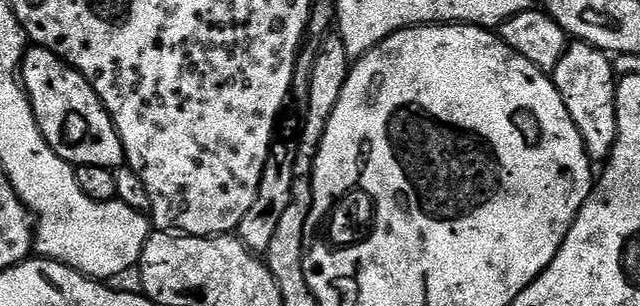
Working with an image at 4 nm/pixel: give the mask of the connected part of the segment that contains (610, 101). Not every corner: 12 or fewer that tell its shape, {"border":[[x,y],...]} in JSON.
{"border":[[572,40],[553,80],[592,162],[617,139],[612,58]]}

